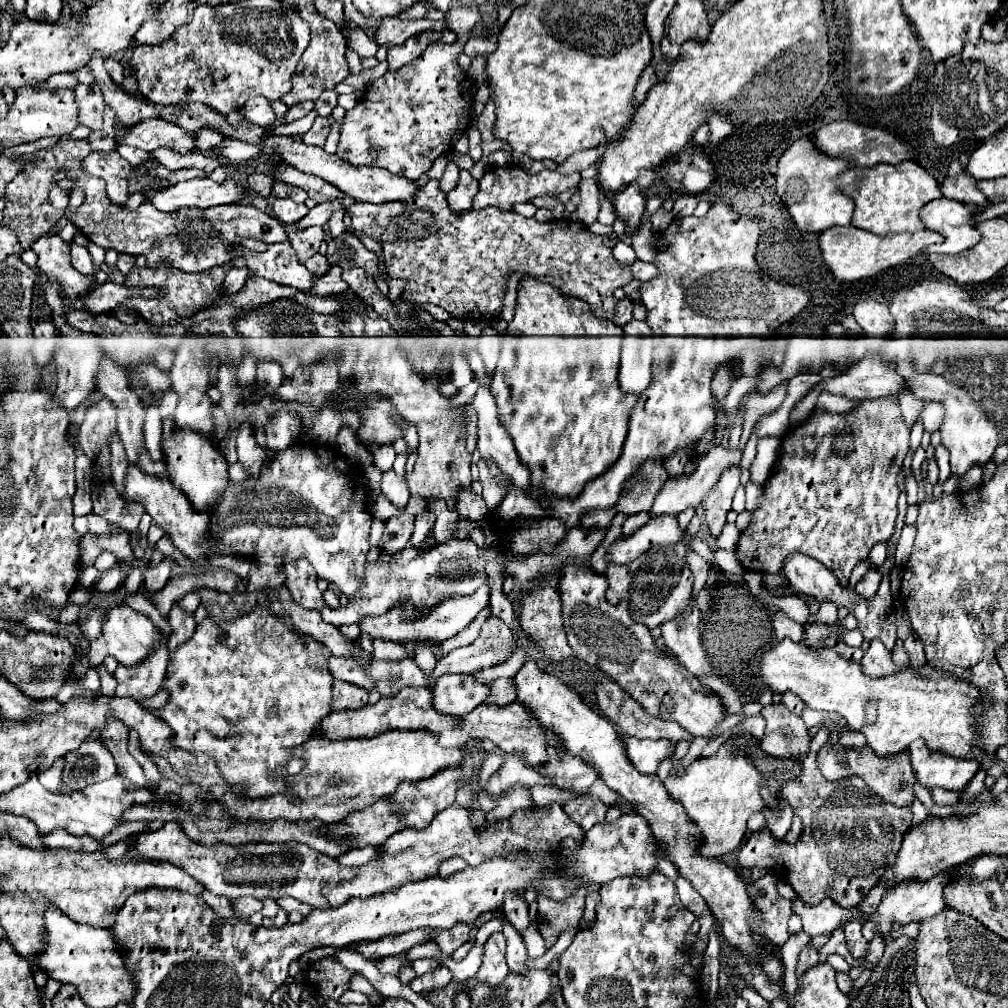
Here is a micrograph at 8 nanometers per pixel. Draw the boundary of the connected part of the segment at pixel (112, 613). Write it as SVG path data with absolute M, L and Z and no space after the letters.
M120 605L120 607L114 607L114 609L108 611L108 615L104 619L104 625L102 625L100 637L90 643L88 659L94 667L98 667L98 665L102 665L106 655L112 655L118 663L122 663L126 667L134 667L138 663L142 663L144 659L148 659L156 651L160 641L162 641L162 633L152 623L150 617L146 617L142 613L136 613L128 605Z

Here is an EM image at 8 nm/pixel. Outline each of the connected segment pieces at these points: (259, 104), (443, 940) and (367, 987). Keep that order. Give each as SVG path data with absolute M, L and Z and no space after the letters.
M252 97L244 103L242 107L242 115L250 121L250 123L256 123L258 127L272 127L274 121L276 121L276 115L274 111L270 109L270 101L264 99L264 97Z
M458 923L456 927L452 927L452 929L448 929L448 931L436 931L434 941L440 945L440 949L442 949L446 955L452 955L462 943L468 941L468 933L470 933L470 925Z
M354 973L352 979L350 979L350 989L352 991L360 991L364 995L374 995L376 989L370 985L370 981L362 975L362 973Z

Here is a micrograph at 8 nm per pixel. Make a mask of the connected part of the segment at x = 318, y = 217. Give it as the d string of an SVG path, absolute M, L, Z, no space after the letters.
M340 199L326 201L326 203L318 203L314 209L308 211L308 215L306 215L304 219L296 221L296 229L304 231L304 229L308 229L308 227L312 227L312 225L324 225L324 223L330 219L330 215L332 215L334 211L338 211L338 209L340 209Z

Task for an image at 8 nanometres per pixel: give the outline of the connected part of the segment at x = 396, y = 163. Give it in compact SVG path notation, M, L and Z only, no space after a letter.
M460 31L456 43L452 45L430 43L414 63L404 65L396 73L386 73L380 79L376 79L368 87L366 95L356 103L356 107L346 111L346 117L338 121L340 143L336 155L348 163L376 165L408 179L418 179L420 175L428 173L434 159L452 151L456 141L462 133L468 131L472 121L472 85L456 61L466 41L468 33Z

